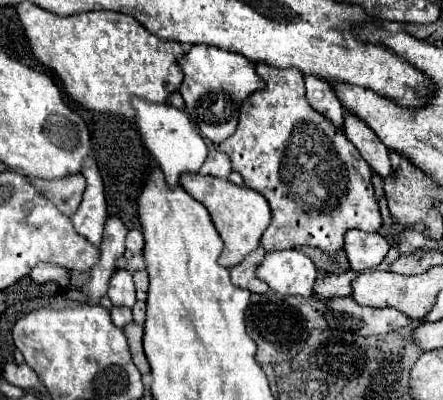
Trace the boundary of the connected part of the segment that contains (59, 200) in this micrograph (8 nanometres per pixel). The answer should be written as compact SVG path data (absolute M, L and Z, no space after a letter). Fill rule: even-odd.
M68 176L64 180L32 180L30 182L36 186L36 190L46 196L50 202L58 206L58 210L66 216L72 216L80 202L82 194L86 190L86 180L84 176Z

